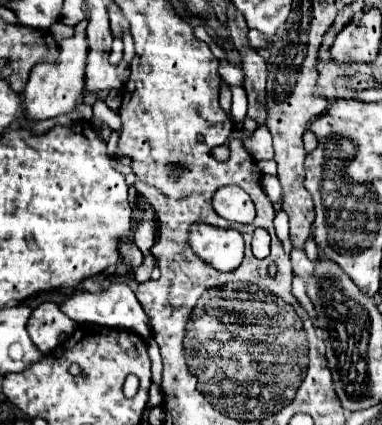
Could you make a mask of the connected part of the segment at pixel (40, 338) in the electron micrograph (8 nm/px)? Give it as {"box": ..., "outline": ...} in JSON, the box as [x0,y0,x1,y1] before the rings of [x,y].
{"box":[26,303,76,355],"outline":[[[40,303],[32,311],[28,325],[26,325],[26,331],[32,339],[32,343],[44,355],[58,347],[62,333],[72,333],[72,329],[76,329],[76,323],[70,321],[58,309],[56,303]]]}

